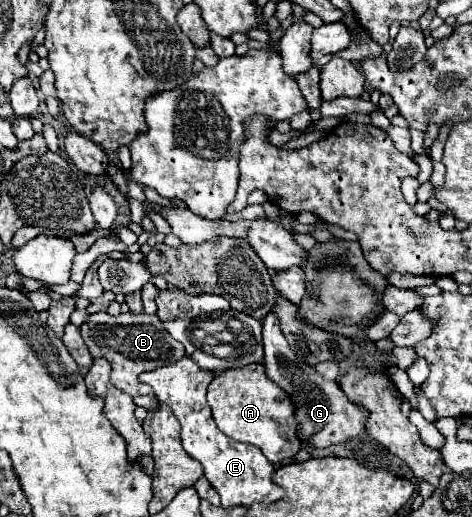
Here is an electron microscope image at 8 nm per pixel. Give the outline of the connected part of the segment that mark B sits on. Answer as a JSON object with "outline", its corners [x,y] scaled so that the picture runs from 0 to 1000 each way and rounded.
{"outline":[[[201,603],[189,611],[180,627],[167,631],[167,638],[193,689],[222,692],[235,700],[239,747],[278,762],[282,770],[299,762],[324,762],[324,754],[311,743],[294,743],[290,727],[299,720],[367,704],[392,685],[388,669],[358,650],[358,642],[345,634],[345,627],[337,623],[328,607],[316,611],[316,607],[282,607],[282,603],[261,607],[256,603],[252,611],[235,611],[227,603]]]}

